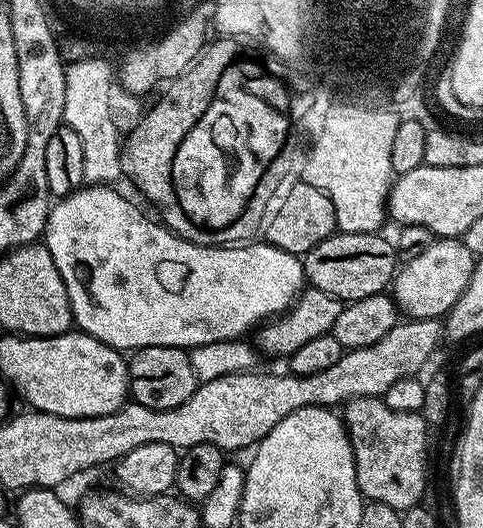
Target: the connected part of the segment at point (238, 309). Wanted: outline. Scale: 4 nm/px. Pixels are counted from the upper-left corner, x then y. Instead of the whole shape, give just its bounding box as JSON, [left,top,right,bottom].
[45,184,305,350]

